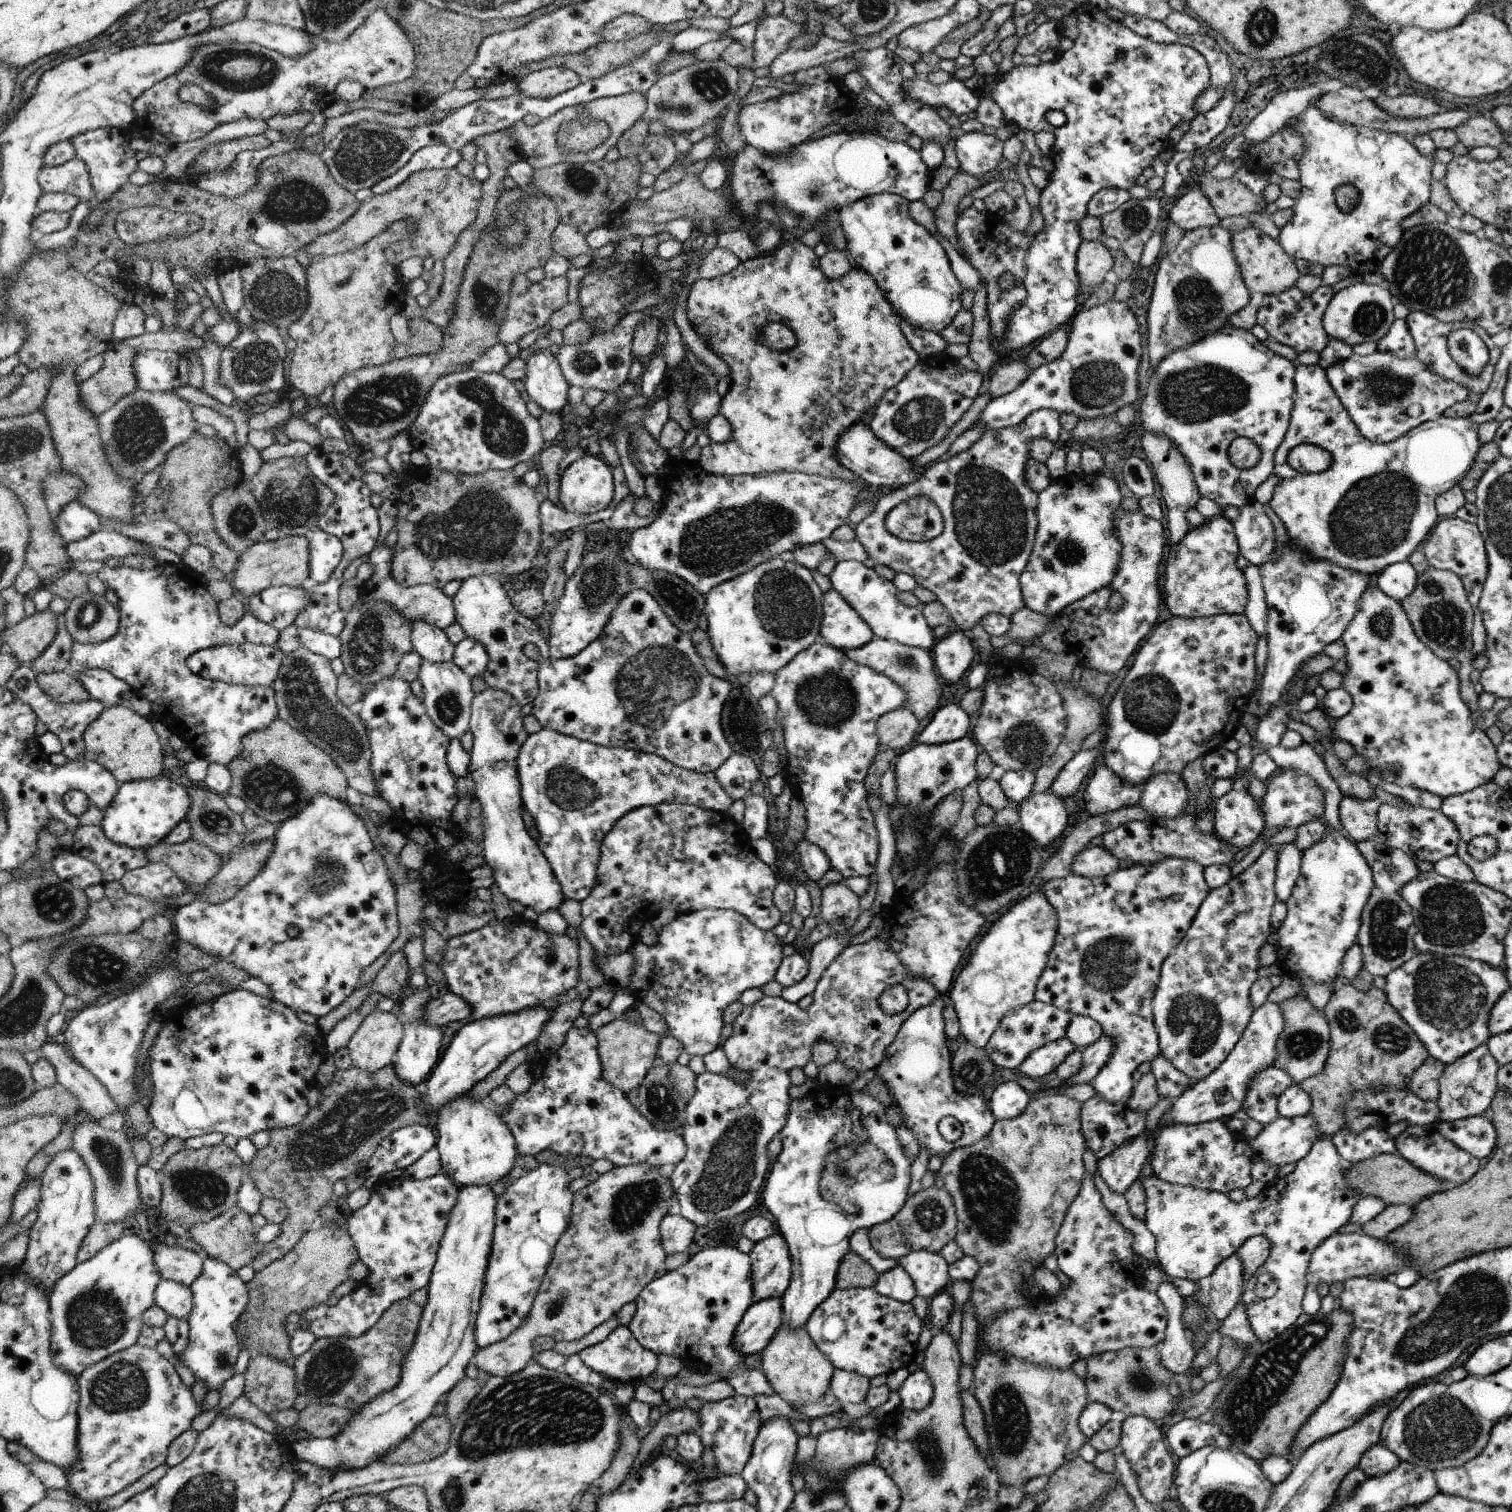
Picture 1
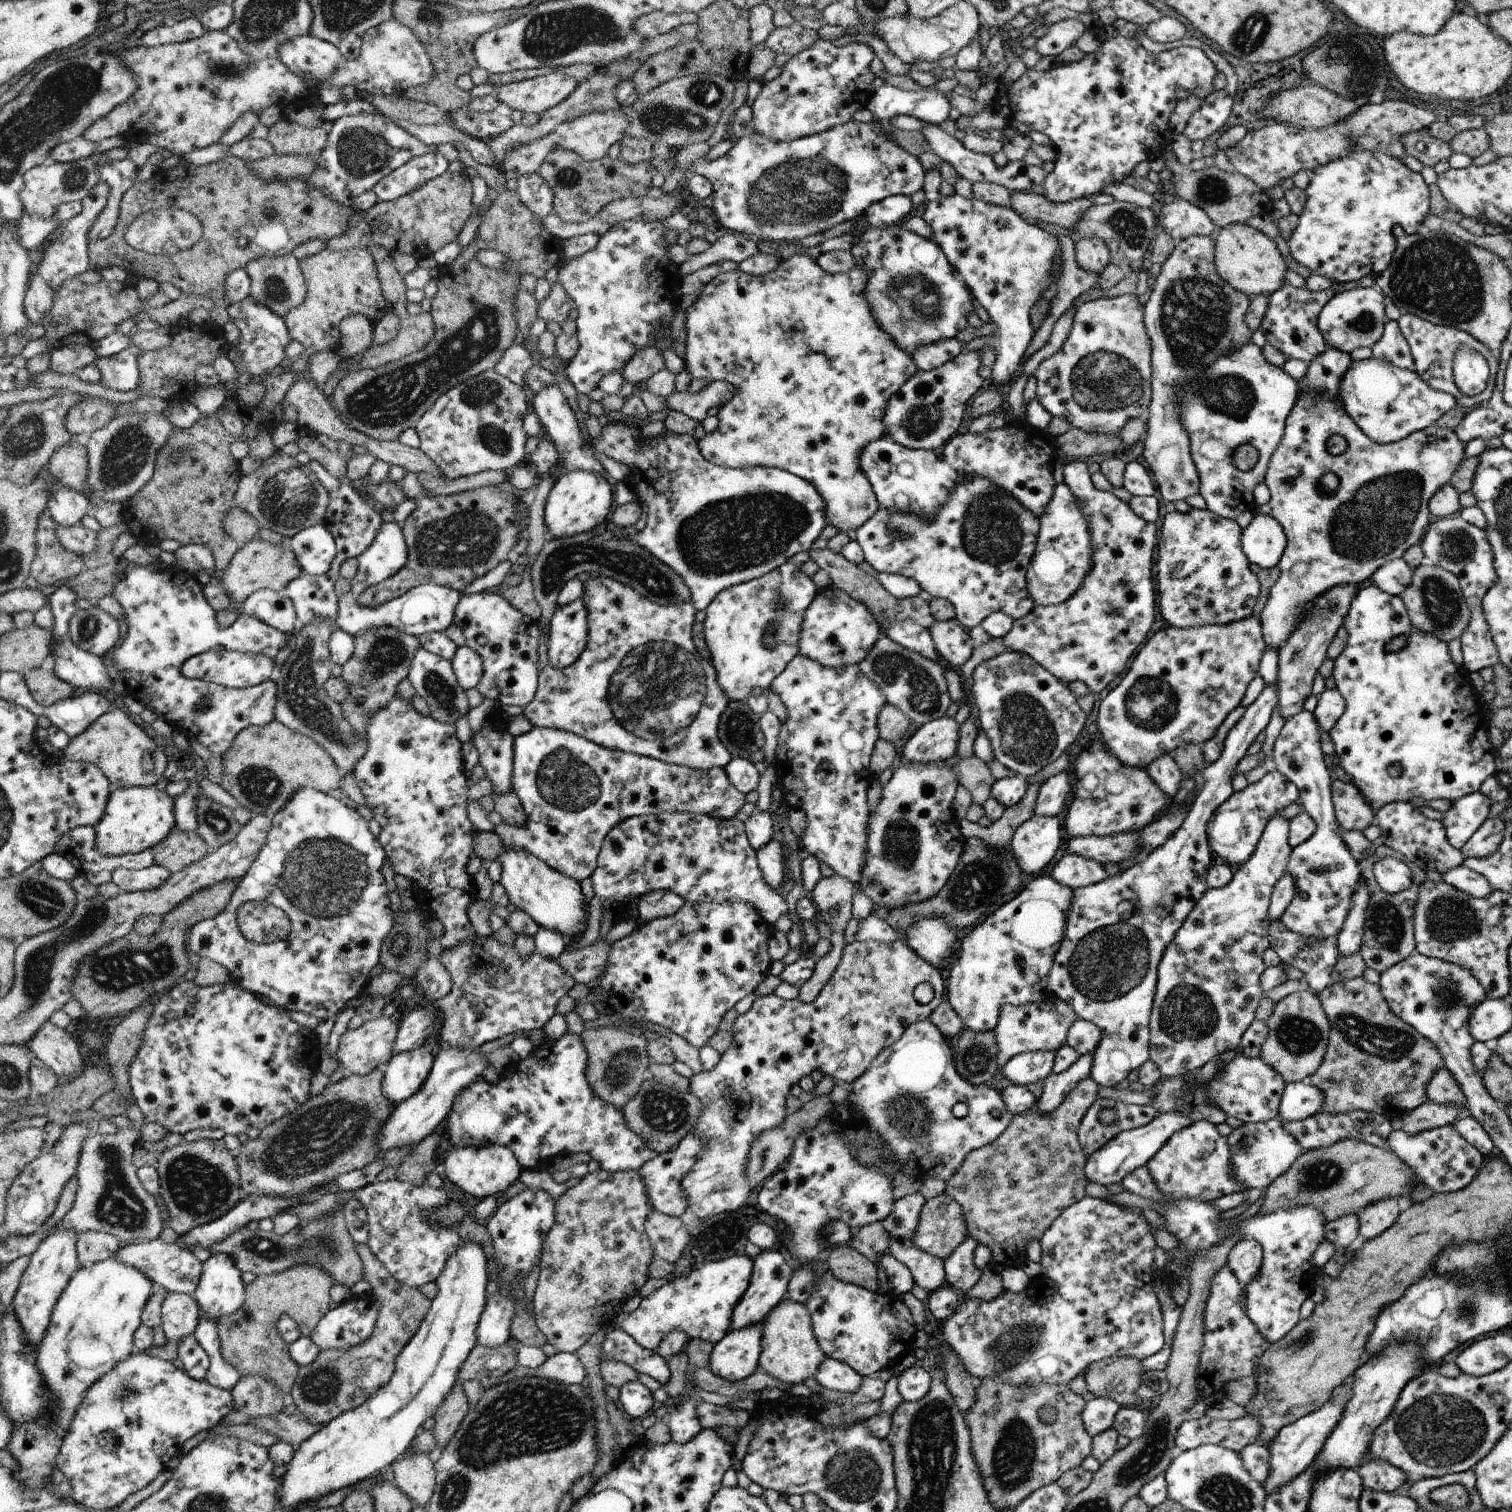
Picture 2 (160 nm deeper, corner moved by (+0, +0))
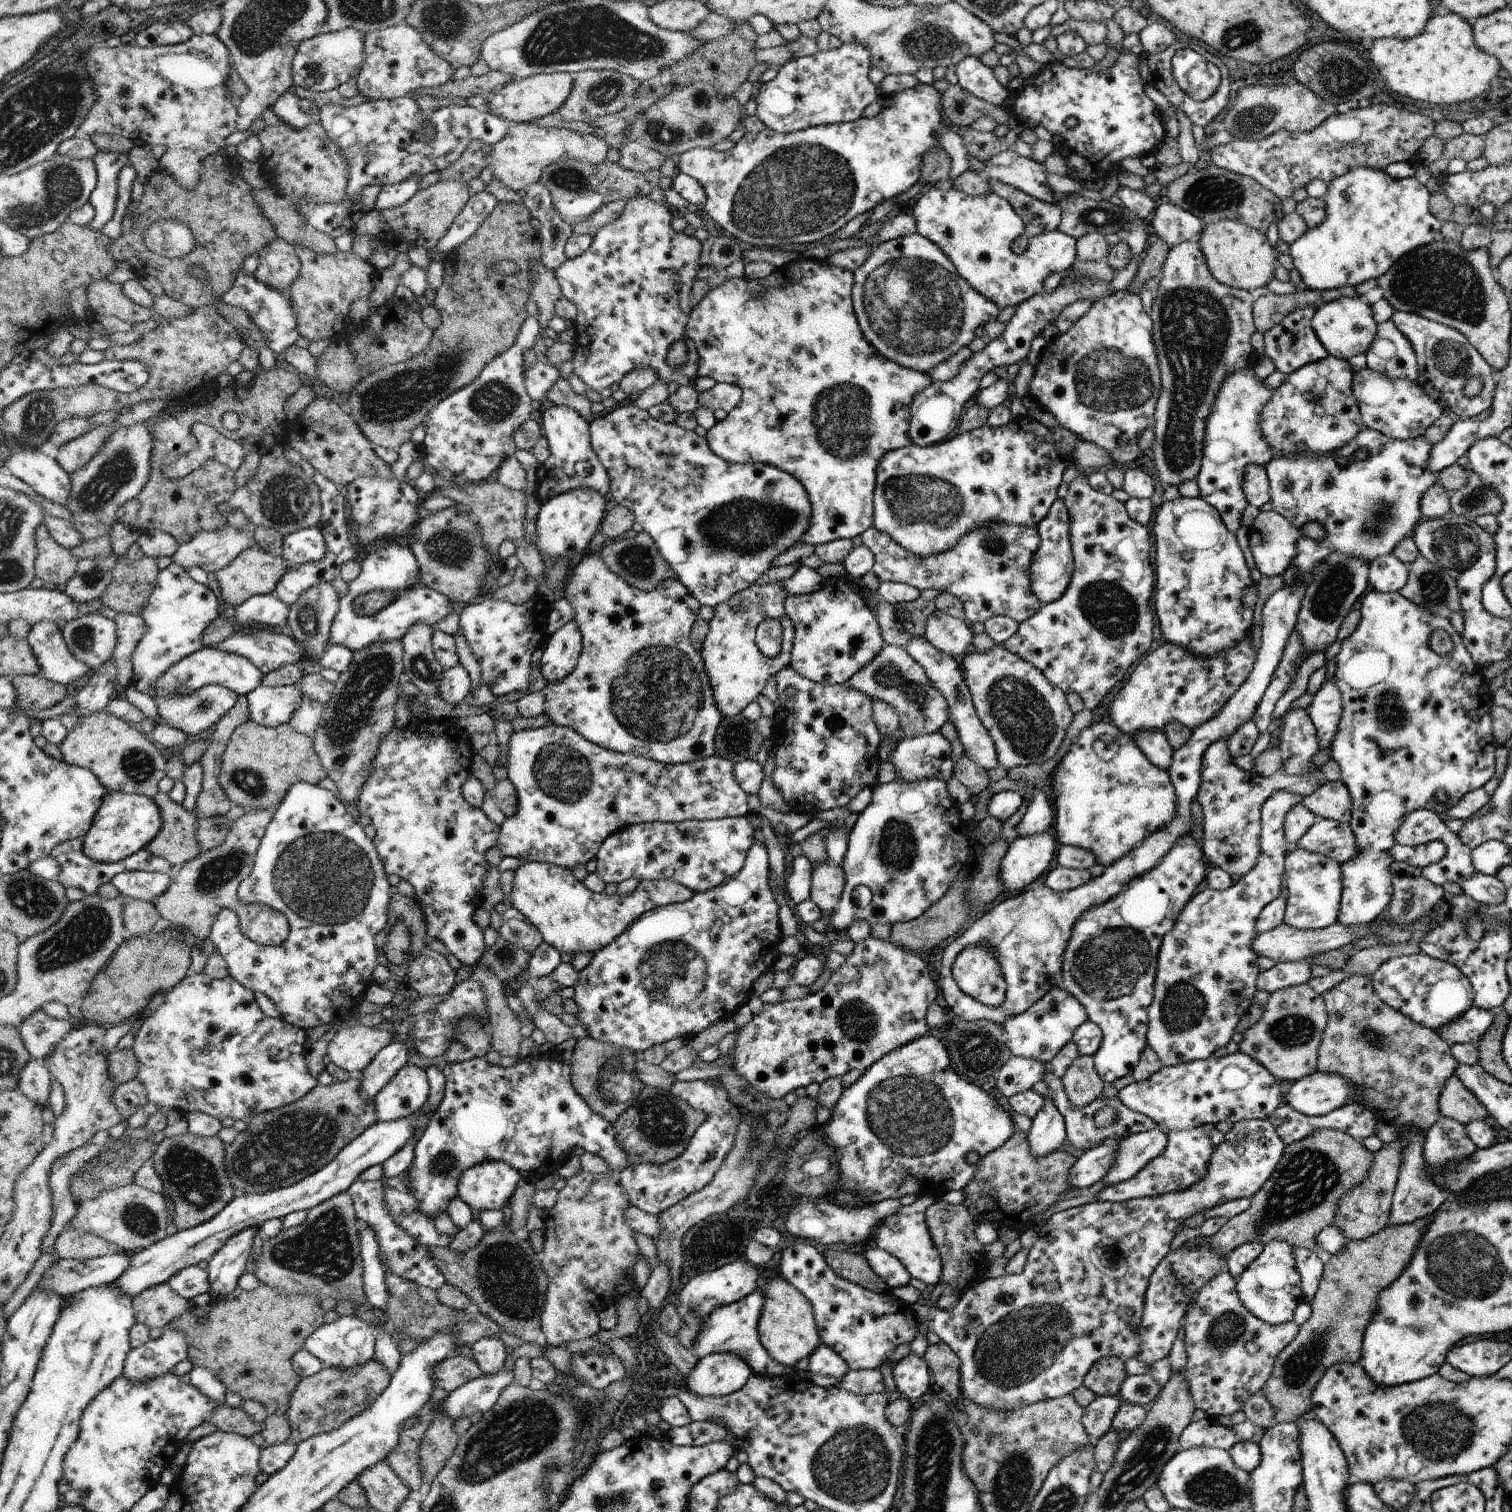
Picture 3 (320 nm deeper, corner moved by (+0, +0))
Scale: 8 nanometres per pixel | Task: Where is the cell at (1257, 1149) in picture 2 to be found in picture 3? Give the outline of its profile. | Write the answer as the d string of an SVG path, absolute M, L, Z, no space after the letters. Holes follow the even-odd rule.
M1267 1119L1264 1120L1244 1120L1240 1123L1234 1123L1234 1127L1224 1136L1224 1142L1216 1146L1212 1160L1208 1164L1208 1176L1204 1176L1204 1180L1200 1180L1196 1186L1184 1190L1184 1192L1172 1192L1164 1196L1156 1196L1156 1198L1138 1198L1128 1200L1127 1202L1109 1202L1096 1201L1070 1208L1064 1212L1054 1214L1051 1219L1046 1220L1042 1226L1036 1231L1038 1240L1029 1250L1027 1262L1024 1270L1020 1274L1005 1275L1000 1278L984 1278L977 1285L971 1287L966 1294L959 1297L958 1304L952 1310L940 1310L934 1306L927 1306L924 1302L919 1301L913 1304L916 1310L916 1316L919 1317L920 1325L928 1322L928 1329L935 1333L955 1354L960 1358L960 1390L962 1399L972 1400L976 1404L983 1405L984 1408L992 1408L995 1410L1018 1410L1026 1404L1039 1403L1040 1401L1053 1400L1065 1395L1072 1395L1081 1384L1083 1384L1086 1374L1091 1370L1092 1364L1095 1364L1100 1358L1120 1357L1124 1360L1136 1358L1142 1342L1140 1342L1140 1324L1142 1324L1142 1316L1144 1314L1144 1300L1146 1298L1146 1290L1149 1286L1150 1276L1158 1267L1158 1264L1170 1253L1170 1244L1178 1232L1178 1228L1183 1227L1184 1220L1206 1212L1208 1208L1215 1208L1228 1202L1228 1200L1245 1198L1248 1202L1250 1198L1260 1191L1260 1188L1266 1184L1268 1178L1272 1176L1272 1172L1276 1170L1276 1166L1280 1163L1284 1156L1286 1144L1280 1136L1276 1134L1274 1126Z

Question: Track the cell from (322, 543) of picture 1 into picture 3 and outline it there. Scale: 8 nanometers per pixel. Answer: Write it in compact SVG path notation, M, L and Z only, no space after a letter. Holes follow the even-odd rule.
M309 527L284 537L284 544L279 554L292 568L302 564L320 562L326 554L326 540L322 530Z

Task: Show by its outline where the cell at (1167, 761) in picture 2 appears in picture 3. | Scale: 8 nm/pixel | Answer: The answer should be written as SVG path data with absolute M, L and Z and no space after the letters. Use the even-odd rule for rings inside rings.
M1163 730L1156 732L1136 732L1134 736L1135 744L1144 752L1150 764L1158 766L1160 770L1168 770L1172 763L1173 748L1168 744L1168 740Z

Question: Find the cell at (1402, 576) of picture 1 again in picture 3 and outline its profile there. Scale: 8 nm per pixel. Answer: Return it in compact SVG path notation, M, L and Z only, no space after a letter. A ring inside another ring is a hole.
M1391 554L1369 562L1368 578L1373 591L1399 592L1407 584L1408 576L1408 566Z

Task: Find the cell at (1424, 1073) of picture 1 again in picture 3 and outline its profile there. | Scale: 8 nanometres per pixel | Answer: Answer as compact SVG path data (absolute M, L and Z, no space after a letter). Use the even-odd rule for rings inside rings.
M1456 1074L1446 1080L1440 1092L1439 1110L1441 1116L1452 1118L1464 1126L1472 1120L1484 1121L1489 1116L1480 1100L1464 1087Z

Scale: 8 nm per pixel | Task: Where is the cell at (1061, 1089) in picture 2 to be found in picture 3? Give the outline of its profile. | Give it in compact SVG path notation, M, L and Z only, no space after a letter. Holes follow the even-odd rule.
M1054 1099L1046 1100L1039 1115L1031 1119L1028 1137L1035 1156L1046 1156L1067 1142L1064 1116Z

